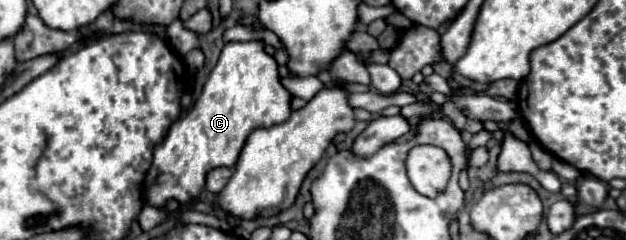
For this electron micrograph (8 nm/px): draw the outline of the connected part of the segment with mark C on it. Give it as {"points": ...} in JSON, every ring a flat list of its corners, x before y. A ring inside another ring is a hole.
{"points":[[263,41,227,43,213,67,193,109,173,123,167,139,153,151,145,185,145,203,159,207,167,199,187,201,205,185,205,173,215,167,233,167,245,137,261,125,287,121,293,95,281,85,279,65,267,55]]}

